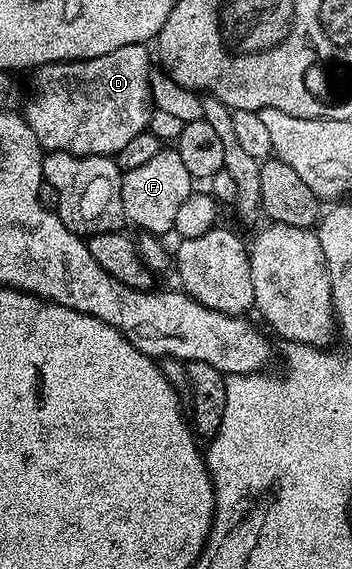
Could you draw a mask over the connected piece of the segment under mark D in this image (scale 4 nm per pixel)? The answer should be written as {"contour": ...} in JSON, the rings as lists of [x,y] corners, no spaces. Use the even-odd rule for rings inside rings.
{"contour":[[[142,42],[126,44],[126,48],[106,52],[106,56],[79,58],[76,62],[51,62],[35,67],[31,75],[32,95],[22,109],[22,117],[34,132],[40,147],[48,152],[57,150],[78,156],[114,156],[133,136],[149,129],[148,117],[154,114],[151,98],[154,58],[148,55],[148,49]]]}

